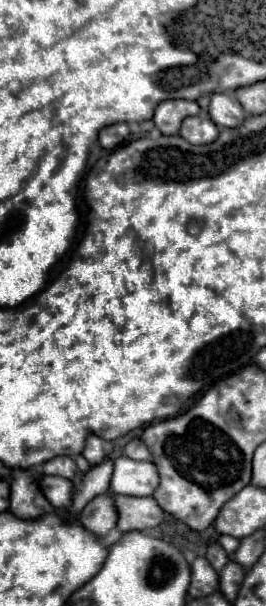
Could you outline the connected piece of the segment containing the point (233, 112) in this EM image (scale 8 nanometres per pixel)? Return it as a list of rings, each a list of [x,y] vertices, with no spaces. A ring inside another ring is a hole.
[[[215,92],[215,94],[211,94],[211,102],[209,102],[209,118],[217,126],[231,128],[231,126],[239,126],[239,122],[243,122],[245,112],[233,94]]]

